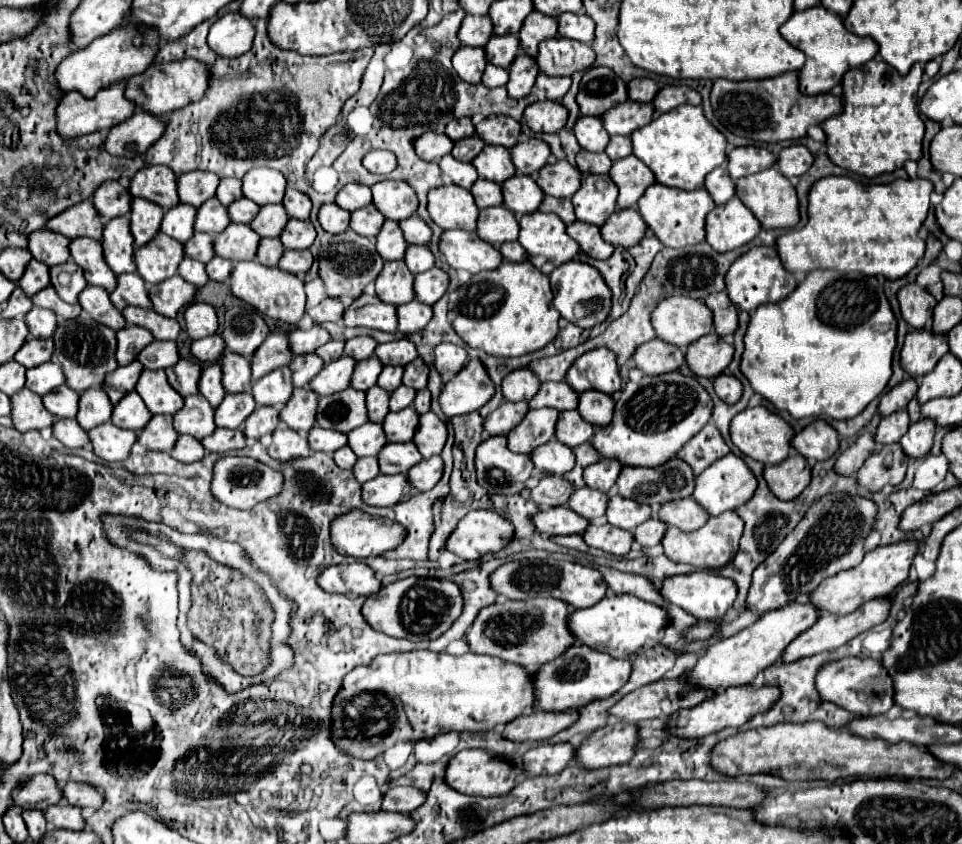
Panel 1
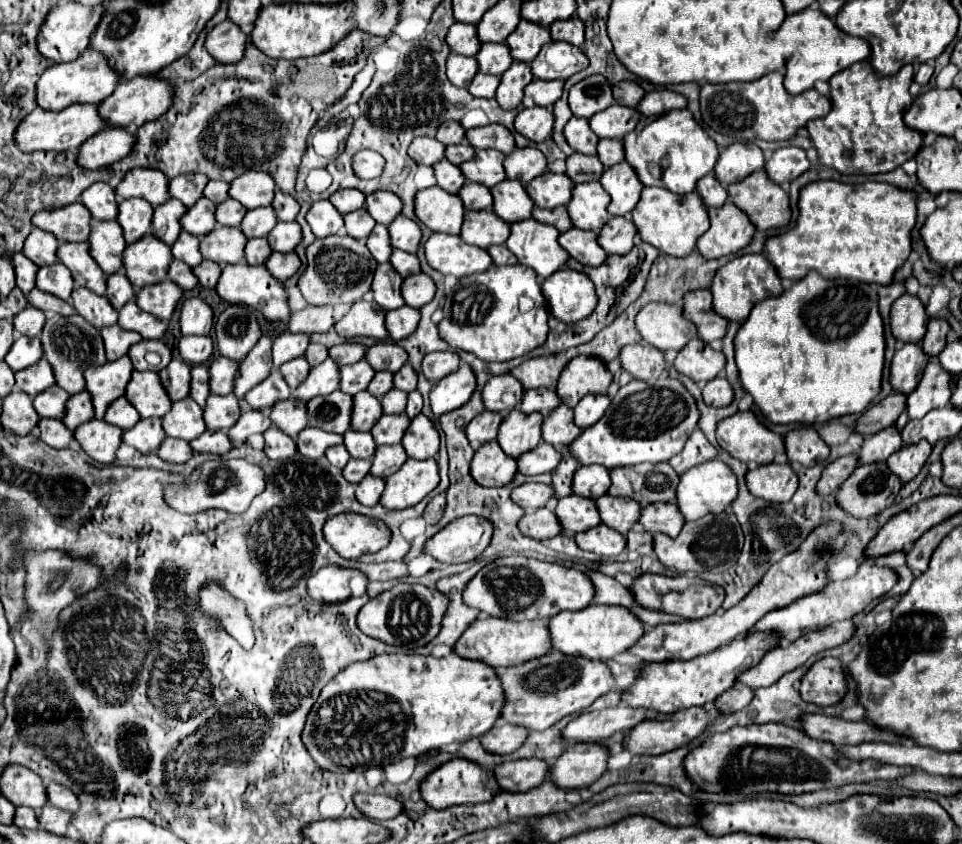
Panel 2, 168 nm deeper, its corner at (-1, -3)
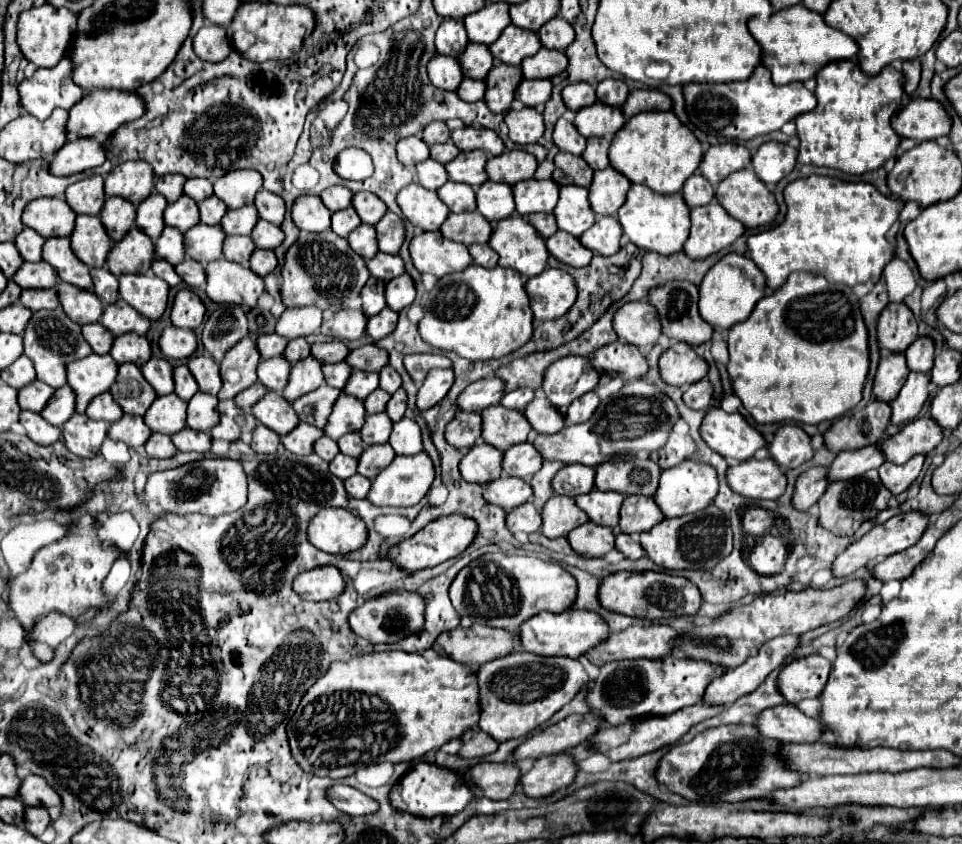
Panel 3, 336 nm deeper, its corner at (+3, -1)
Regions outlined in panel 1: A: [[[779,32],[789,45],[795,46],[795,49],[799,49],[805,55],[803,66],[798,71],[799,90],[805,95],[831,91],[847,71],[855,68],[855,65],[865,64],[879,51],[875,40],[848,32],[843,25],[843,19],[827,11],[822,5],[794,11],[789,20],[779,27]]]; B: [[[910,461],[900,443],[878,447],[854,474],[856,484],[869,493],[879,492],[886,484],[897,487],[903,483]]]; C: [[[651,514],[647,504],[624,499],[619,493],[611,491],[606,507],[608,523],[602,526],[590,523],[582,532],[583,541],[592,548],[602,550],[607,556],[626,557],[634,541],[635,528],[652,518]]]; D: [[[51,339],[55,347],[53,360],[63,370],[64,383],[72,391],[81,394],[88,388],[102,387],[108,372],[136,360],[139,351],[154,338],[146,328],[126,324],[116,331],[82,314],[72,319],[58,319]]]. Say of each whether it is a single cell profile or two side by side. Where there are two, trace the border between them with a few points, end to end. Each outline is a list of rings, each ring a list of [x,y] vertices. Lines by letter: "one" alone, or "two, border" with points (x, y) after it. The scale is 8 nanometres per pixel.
A: one
B: one
C: two, border (607, 523), (620, 528), (632, 533)
D: two, border (116, 331), (114, 358), (119, 365)

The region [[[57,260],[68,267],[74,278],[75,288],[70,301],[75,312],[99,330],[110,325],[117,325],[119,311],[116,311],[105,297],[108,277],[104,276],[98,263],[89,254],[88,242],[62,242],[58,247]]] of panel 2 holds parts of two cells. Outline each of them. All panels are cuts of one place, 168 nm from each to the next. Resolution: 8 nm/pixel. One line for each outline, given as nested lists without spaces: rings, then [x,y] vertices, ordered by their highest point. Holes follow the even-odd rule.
[[[62,242],[58,247],[57,260],[68,267],[75,286],[105,296],[108,277],[104,276],[98,263],[89,254],[88,242]]]
[[[75,286],[70,301],[75,312],[97,329],[117,325],[119,311],[112,307],[107,297],[96,295],[85,287]]]

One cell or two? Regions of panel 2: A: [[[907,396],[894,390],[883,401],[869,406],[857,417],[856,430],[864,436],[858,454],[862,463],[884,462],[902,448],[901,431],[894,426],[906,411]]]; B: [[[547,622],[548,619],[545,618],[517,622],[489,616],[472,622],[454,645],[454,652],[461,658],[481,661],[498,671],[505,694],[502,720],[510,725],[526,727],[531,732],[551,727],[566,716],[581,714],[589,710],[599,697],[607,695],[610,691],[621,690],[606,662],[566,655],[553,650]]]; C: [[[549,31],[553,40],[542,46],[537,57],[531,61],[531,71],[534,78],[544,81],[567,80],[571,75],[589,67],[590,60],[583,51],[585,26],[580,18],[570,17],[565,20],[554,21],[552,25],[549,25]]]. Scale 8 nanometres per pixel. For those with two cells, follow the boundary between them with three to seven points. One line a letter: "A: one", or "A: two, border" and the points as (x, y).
A: two, border (893, 426), (886, 426), (882, 430), (864, 436)
B: two, border (552, 650), (525, 662), (503, 667), (498, 671)
C: two, border (553, 40), (569, 42), (582, 48)

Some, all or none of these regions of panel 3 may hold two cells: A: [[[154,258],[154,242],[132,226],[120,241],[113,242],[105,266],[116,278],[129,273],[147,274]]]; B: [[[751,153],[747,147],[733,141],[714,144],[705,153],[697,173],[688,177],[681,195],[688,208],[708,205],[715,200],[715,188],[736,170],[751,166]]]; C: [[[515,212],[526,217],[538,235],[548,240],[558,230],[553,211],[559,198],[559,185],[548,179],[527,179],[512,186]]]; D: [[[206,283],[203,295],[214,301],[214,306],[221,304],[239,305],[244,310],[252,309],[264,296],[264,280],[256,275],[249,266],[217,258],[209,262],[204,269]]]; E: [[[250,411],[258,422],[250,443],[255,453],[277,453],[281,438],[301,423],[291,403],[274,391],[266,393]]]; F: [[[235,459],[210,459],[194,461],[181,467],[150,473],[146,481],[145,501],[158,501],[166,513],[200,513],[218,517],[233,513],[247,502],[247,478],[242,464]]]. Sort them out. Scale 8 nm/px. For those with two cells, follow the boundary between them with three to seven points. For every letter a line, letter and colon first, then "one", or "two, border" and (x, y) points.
A: one
B: two, border (697, 172), (706, 180), (714, 188)
C: two, border (552, 213), (536, 211), (525, 216)
D: one
E: two, border (258, 423), (270, 428), (280, 438)
F: one

